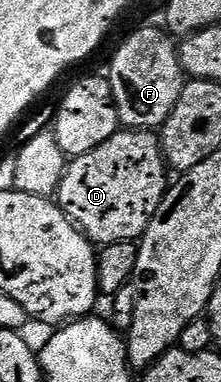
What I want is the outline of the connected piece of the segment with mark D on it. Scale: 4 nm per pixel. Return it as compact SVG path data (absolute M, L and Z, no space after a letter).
M121 128L114 136L110 136L110 140L106 140L106 144L98 144L98 148L71 159L65 165L54 201L63 214L84 231L89 242L100 246L136 242L144 235L158 204L164 199L164 191L170 185L168 174L170 170L164 161L164 153L160 151L159 137L153 131Z

